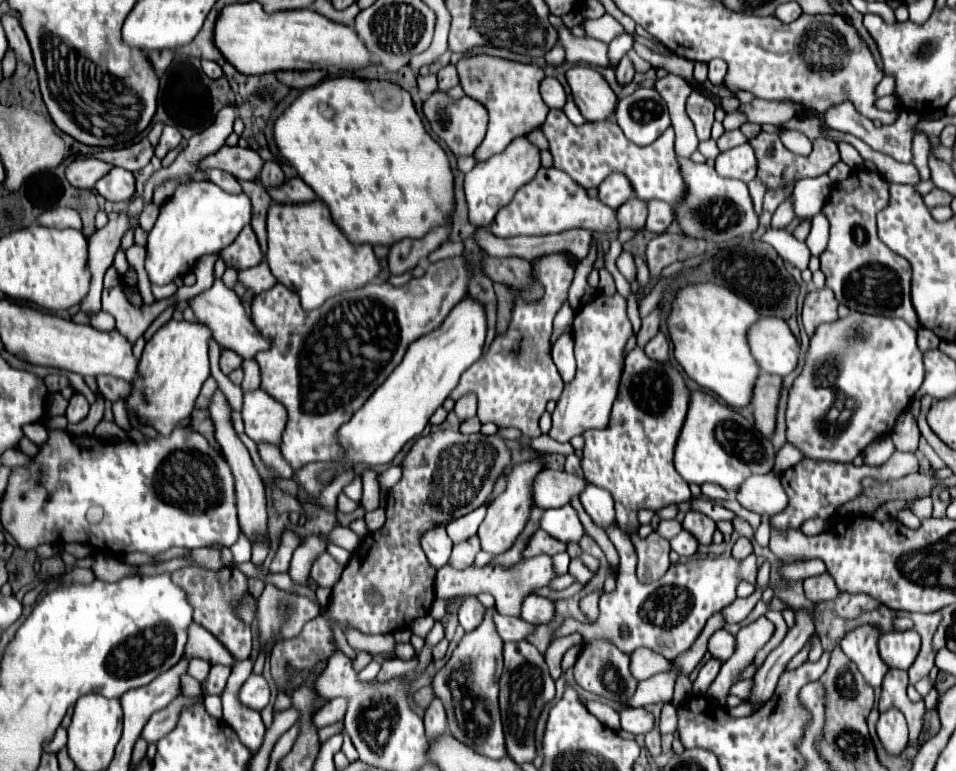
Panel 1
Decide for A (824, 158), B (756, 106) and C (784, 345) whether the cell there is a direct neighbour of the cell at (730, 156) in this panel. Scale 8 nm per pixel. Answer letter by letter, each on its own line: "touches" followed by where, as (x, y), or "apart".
A: touches (754, 155)
B: apart
C: apart

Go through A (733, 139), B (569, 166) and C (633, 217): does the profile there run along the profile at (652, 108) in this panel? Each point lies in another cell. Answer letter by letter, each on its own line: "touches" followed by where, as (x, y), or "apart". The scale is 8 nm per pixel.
A: apart
B: touches (633, 141)
C: apart

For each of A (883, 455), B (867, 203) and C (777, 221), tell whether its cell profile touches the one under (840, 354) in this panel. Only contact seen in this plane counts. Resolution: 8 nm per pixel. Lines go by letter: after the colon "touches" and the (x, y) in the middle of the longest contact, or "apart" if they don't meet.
A: touches (873, 441)
B: touches (885, 316)
C: apart

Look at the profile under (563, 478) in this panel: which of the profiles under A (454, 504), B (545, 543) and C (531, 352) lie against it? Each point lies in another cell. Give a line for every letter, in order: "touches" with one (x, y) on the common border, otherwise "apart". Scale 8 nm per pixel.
A: apart
B: apart
C: apart

